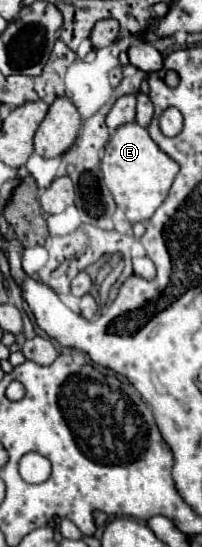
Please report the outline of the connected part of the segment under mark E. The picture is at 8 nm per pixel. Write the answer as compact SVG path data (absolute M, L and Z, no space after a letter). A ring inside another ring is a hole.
M131 122L115 130L113 138L105 148L101 170L103 170L107 188L111 190L117 202L117 208L125 212L131 224L137 224L137 222L149 220L151 214L163 204L179 172L179 166L165 152L159 150L159 146L151 140L145 128L141 128L137 122Z

